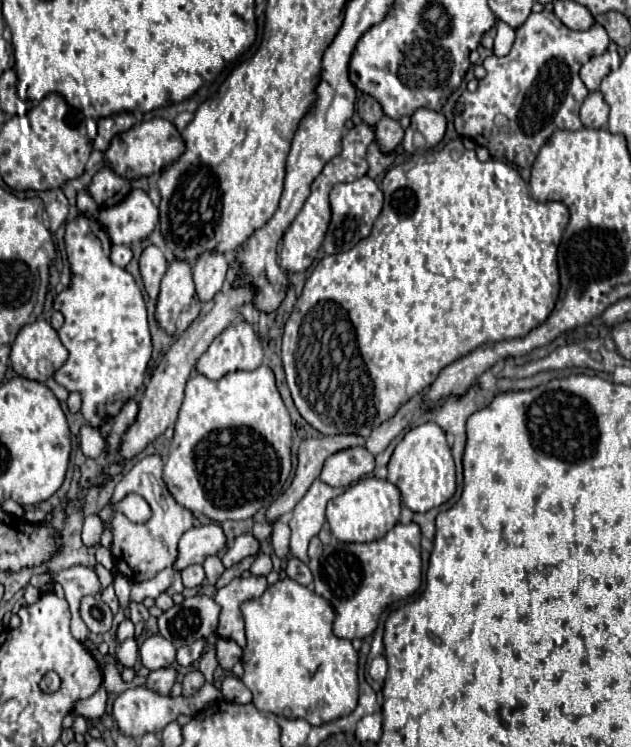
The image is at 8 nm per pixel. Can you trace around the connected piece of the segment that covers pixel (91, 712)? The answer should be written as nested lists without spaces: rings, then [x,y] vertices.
[[[101,686],[101,690],[97,690],[97,694],[93,694],[91,698],[85,698],[85,700],[77,700],[75,706],[73,706],[73,712],[77,716],[83,716],[85,720],[99,720],[105,712],[105,702],[107,702],[107,692],[105,688]]]

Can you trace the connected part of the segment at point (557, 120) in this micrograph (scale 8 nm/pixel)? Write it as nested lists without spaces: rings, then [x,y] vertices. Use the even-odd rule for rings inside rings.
[[[543,10],[541,14],[531,14],[517,30],[517,38],[511,52],[503,58],[487,56],[483,60],[483,68],[487,76],[479,80],[479,88],[471,94],[465,92],[459,96],[459,104],[463,104],[463,112],[455,112],[455,130],[459,136],[471,138],[475,144],[485,146],[495,160],[507,160],[519,168],[531,168],[541,146],[549,140],[549,136],[557,130],[581,130],[583,124],[579,120],[579,108],[587,98],[589,90],[577,78],[579,68],[577,64],[587,62],[595,54],[603,54],[609,46],[609,36],[605,28],[595,24],[589,30],[575,32],[569,30],[553,12]],[[503,114],[507,118],[505,126],[495,126],[495,116]]]

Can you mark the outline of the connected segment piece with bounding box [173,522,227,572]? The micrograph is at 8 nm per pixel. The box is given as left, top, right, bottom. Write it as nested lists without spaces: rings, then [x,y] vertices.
[[[215,522],[187,530],[179,540],[179,556],[173,564],[175,570],[181,572],[191,564],[203,564],[203,560],[217,554],[225,546],[225,542],[225,532]]]

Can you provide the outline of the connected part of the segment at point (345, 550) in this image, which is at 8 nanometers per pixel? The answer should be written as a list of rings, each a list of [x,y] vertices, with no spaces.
[[[411,522],[407,526],[395,524],[395,528],[389,530],[385,538],[375,540],[375,542],[347,544],[347,542],[331,540],[331,544],[327,548],[323,548],[323,554],[319,560],[321,562],[319,576],[315,578],[315,594],[323,596],[335,608],[335,614],[337,614],[337,618],[333,622],[335,636],[353,640],[353,638],[365,638],[365,636],[373,634],[385,606],[411,596],[419,588],[419,584],[421,584],[421,546],[419,546],[419,540],[421,540],[421,530],[415,522]]]

